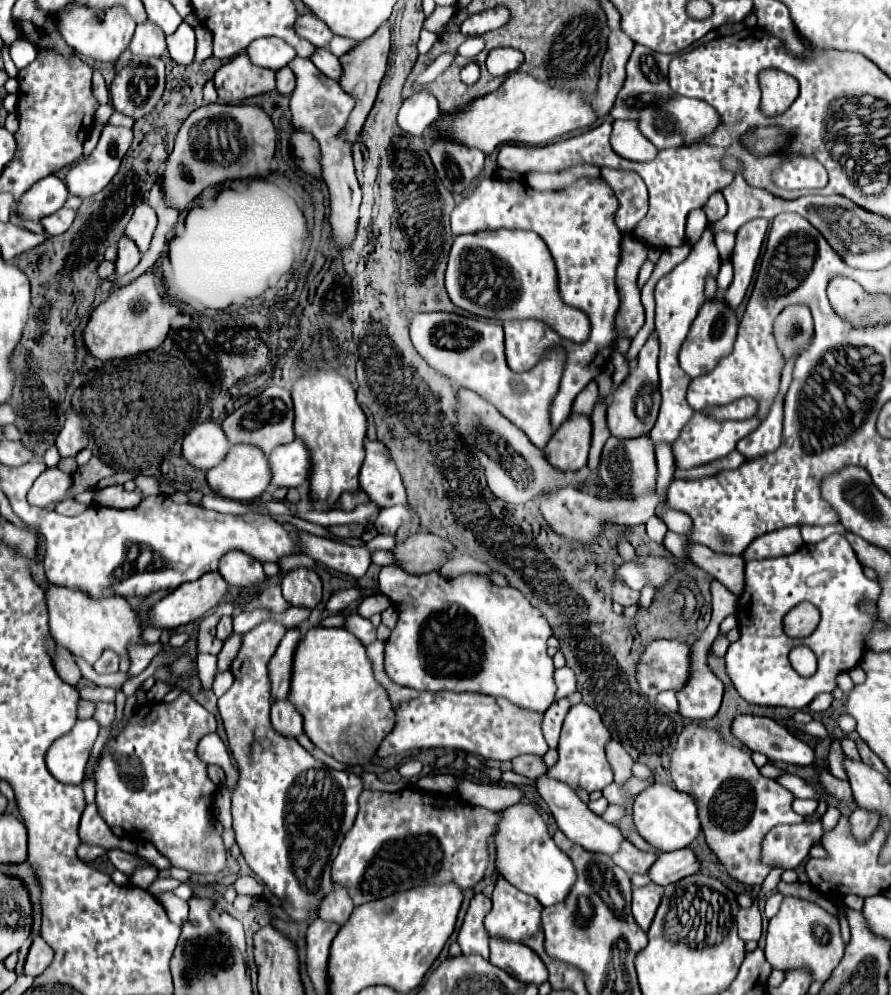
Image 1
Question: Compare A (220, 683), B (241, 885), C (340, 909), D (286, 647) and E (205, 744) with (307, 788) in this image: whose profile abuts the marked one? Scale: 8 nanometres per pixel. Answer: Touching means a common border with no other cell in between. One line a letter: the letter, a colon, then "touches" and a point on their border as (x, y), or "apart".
A: touches (230, 685)
B: touches (258, 879)
C: touches (324, 897)
D: touches (267, 666)
E: touches (237, 779)

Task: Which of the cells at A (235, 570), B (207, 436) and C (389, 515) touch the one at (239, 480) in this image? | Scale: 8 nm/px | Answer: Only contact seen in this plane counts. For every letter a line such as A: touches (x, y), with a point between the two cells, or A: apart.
A: apart
B: touches (221, 460)
C: apart

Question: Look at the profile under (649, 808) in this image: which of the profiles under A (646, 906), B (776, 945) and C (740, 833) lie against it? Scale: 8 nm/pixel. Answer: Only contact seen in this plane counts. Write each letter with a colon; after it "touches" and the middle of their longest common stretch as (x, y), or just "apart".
A: apart
B: apart
C: touches (692, 800)

